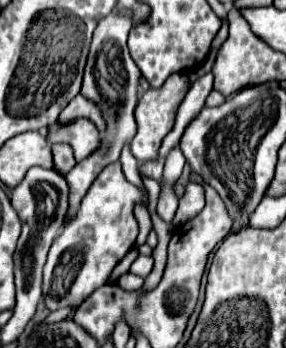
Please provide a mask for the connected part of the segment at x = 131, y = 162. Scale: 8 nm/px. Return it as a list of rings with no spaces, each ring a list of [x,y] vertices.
[[[125,147],[125,151],[121,153],[121,159],[119,159],[119,161],[121,161],[121,165],[123,165],[123,173],[125,173],[127,181],[129,181],[129,183],[133,183],[135,187],[145,189],[145,185],[143,185],[143,181],[141,181],[139,173],[137,173],[137,159],[131,155],[129,147]]]

